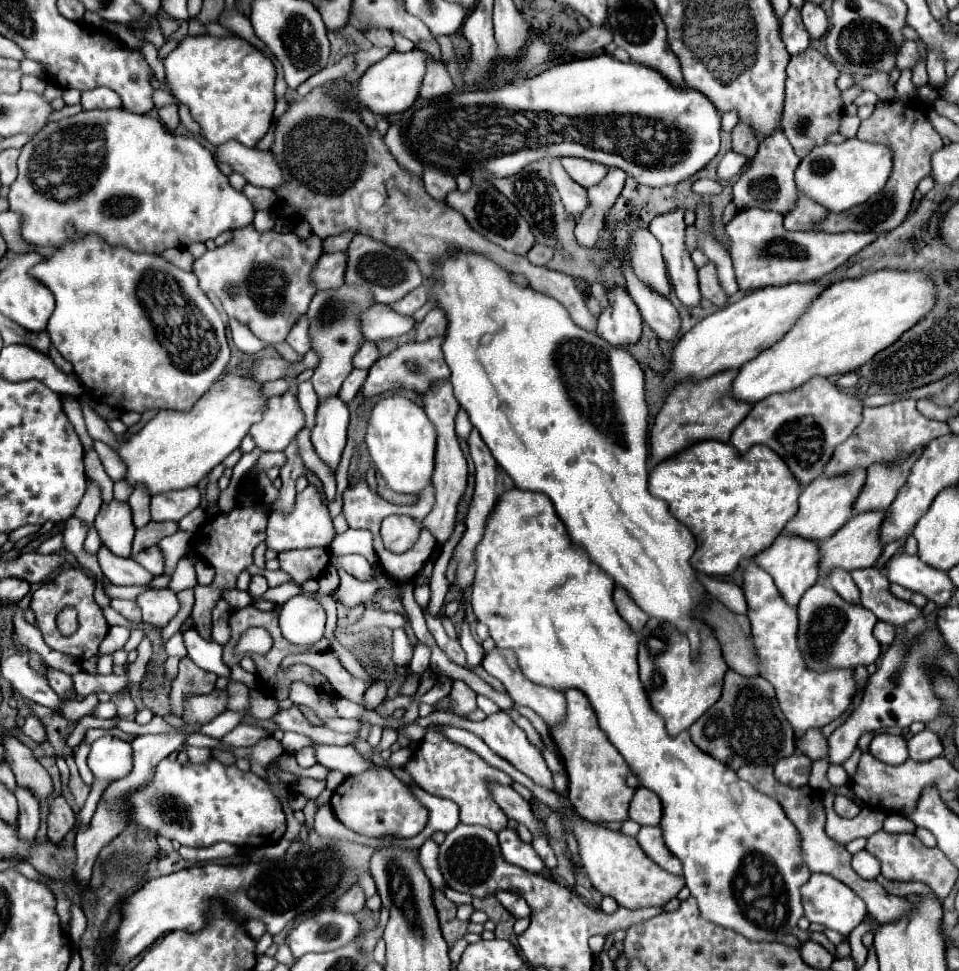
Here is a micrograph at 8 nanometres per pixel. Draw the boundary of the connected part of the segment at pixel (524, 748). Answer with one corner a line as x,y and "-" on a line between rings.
434,711
427,717
418,717
415,723
422,727
428,727
432,723
437,723
450,724
450,726
458,726
458,728
466,728
466,730
478,734
478,736
490,746
490,750
494,750
498,756
506,758
506,760
508,760
510,764
514,764
522,774
526,774
528,778
532,778
538,786
556,792
556,790
554,790
554,782
552,782
552,772
548,770
548,766
546,766
546,762
544,762
540,750
538,750
536,746
530,744
530,740
526,738
526,732
524,732
522,728
518,728
518,726
510,720
510,716
508,716
506,712
492,714
492,716
484,718
482,722
472,722
472,720
462,720
462,718
458,718
458,716
450,714
450,712

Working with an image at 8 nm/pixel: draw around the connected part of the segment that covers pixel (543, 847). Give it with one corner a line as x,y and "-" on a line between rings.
534,836
534,842
532,842
536,854
542,858
542,862
552,870
556,868
556,856
554,856
554,850
550,848
548,840
544,836

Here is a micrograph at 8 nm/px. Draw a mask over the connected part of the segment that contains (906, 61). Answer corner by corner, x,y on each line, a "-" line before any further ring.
906,40
904,46
900,46
900,54
896,54
896,68
898,68
898,70
914,68
916,62
918,62
918,48
916,48
916,42

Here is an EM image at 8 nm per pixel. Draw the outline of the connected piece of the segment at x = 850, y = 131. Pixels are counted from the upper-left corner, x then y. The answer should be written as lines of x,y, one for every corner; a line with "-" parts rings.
844,116
840,122
840,134
844,138
854,138
860,126
860,118
858,116

